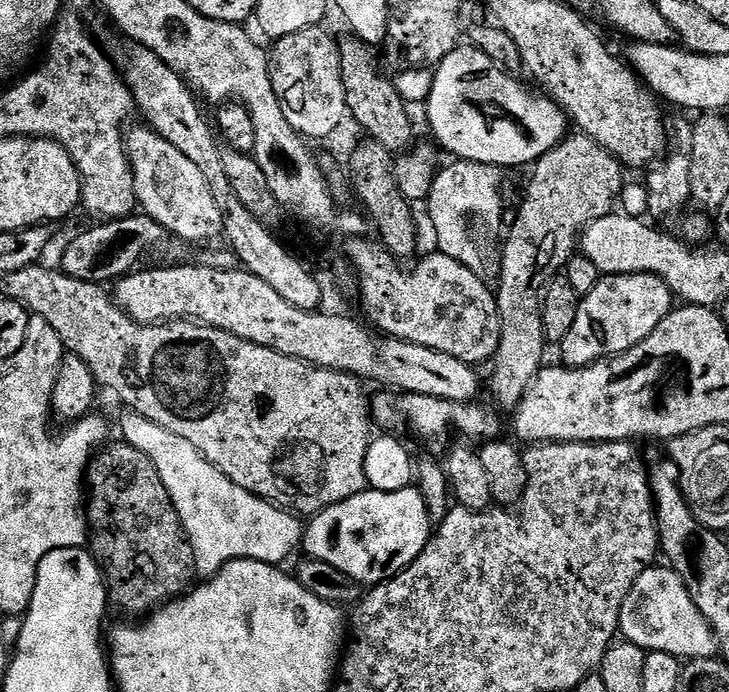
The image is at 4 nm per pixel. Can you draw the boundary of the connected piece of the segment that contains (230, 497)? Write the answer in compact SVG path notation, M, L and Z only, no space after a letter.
M128 410L125 413L126 423L137 423L132 428L131 443L142 449L150 458L150 462L154 462L154 466L170 494L172 505L175 506L176 513L180 516L184 532L188 535L188 541L194 550L196 570L201 577L211 578L222 570L222 566L235 560L257 560L280 566L285 563L283 560L295 548L301 547L305 525L299 515L289 512L287 508L277 508L268 500L263 500L261 496L250 494L250 490L242 490L242 486L238 486L233 480L226 478L226 474L222 474L222 470L218 470L218 466L210 463L198 450L198 446L186 442L186 438L178 438L178 434L170 434L170 430L143 419L137 412Z

